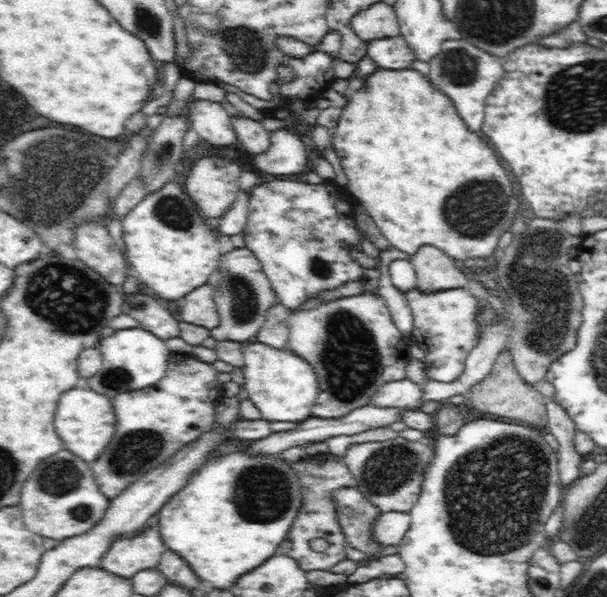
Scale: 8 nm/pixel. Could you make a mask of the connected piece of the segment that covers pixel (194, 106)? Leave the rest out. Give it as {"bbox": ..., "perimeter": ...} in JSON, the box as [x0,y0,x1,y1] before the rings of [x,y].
{"bbox":[187,100,237,146],"perimeter":[[[187,100],[187,118],[199,138],[208,140],[216,146],[228,146],[237,140],[228,112],[220,103],[211,100]]]}

